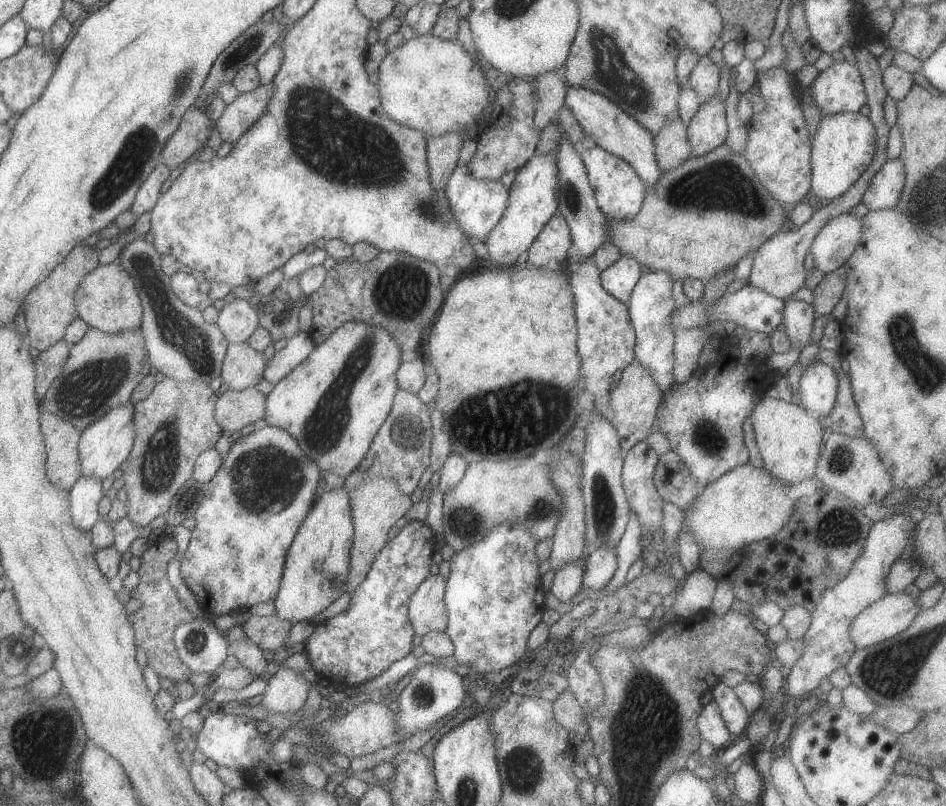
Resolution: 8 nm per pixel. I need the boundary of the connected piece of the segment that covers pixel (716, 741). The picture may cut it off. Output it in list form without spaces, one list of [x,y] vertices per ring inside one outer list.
[[[715,699],[703,706],[698,717],[697,728],[701,738],[718,749],[730,738],[731,734],[726,728],[726,722],[720,714],[720,706]]]

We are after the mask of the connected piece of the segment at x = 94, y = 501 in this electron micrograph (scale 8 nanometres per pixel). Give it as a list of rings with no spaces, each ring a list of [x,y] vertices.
[[[82,476],[74,483],[69,490],[69,504],[76,528],[90,533],[93,524],[102,517],[99,504],[103,496],[102,480],[94,476]]]

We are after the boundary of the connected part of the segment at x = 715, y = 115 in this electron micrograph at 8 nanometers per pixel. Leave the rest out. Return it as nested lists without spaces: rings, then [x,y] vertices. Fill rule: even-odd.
[[[720,95],[708,102],[701,102],[687,129],[690,157],[700,157],[726,141],[727,108]]]

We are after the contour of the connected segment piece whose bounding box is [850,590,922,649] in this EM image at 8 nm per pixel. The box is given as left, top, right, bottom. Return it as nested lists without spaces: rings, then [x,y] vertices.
[[[902,590],[898,594],[887,592],[880,600],[867,606],[850,626],[850,638],[856,644],[856,649],[866,648],[904,632],[920,614],[922,608],[918,606],[918,598],[912,598]]]

